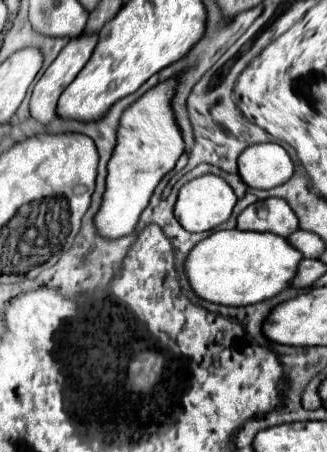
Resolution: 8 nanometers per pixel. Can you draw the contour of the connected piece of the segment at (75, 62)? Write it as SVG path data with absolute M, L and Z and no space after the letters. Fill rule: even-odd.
M97 34L71 38L51 66L41 74L29 100L29 116L33 120L41 124L49 124L53 120L57 96L73 80L73 76L77 76L77 70L85 66L85 60L89 60L93 52L93 44L97 44Z

